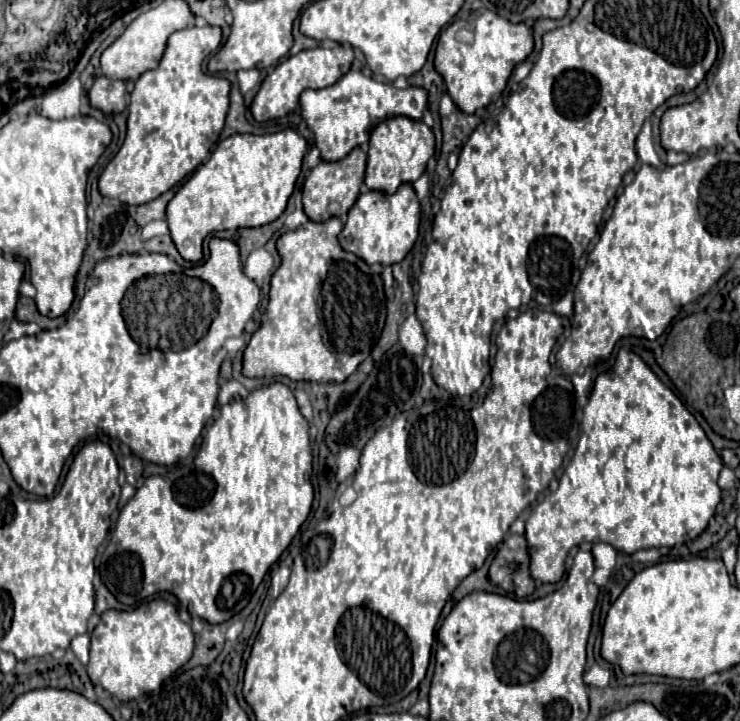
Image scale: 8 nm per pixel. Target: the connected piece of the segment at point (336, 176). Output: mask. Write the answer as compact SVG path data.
M361 148L351 150L343 160L337 162L319 162L309 178L303 184L303 208L305 214L313 220L313 222L325 222L333 216L343 216L347 214L347 210L355 204L359 192L361 192L361 184L365 178L365 164L367 164L367 154Z

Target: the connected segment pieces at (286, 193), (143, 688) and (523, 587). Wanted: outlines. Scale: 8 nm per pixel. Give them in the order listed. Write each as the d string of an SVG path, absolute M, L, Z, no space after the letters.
M291 128L263 136L233 134L221 140L209 160L191 174L167 204L169 232L181 258L199 262L203 238L209 232L255 228L277 220L295 188L305 150L305 138Z
M153 598L132 610L107 610L91 634L87 674L93 684L101 684L117 700L129 702L161 686L193 654L195 634L181 622L177 608L165 598Z
M507 534L499 544L489 568L489 578L515 598L533 594L535 584L529 574L529 556L525 536Z

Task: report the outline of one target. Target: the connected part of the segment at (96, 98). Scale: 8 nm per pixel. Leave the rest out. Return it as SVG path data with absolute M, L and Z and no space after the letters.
M99 76L93 82L87 96L89 96L91 106L105 114L123 112L127 106L127 90L125 90L123 80L111 80L107 76Z

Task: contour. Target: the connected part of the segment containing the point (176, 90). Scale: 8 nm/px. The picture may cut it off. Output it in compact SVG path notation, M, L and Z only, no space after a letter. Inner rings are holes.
M189 26L179 32L173 32L167 40L163 58L155 70L149 70L139 76L135 90L131 92L129 118L127 118L127 136L115 158L107 164L99 176L99 192L107 198L115 198L123 204L145 204L173 188L187 174L191 174L211 152L223 130L227 104L229 104L229 82L225 78L207 76L201 70L203 56L215 52L221 44L221 28L215 26Z

